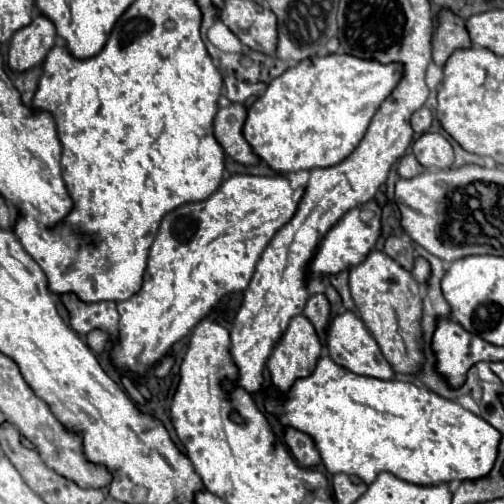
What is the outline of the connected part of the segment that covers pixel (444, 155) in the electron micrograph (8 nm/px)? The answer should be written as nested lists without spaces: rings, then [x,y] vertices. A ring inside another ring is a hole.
[[[424,133],[420,139],[414,141],[412,151],[424,167],[446,169],[454,163],[452,145],[440,133]]]

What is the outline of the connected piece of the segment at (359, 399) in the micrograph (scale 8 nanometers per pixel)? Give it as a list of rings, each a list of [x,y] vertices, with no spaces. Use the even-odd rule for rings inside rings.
[[[320,357],[316,371],[306,379],[298,379],[286,393],[284,401],[278,399],[276,391],[270,391],[266,401],[266,409],[278,415],[282,425],[300,429],[314,439],[330,473],[358,475],[366,485],[370,485],[382,471],[388,471],[414,485],[478,481],[480,477],[488,477],[498,457],[500,431],[492,429],[488,421],[474,415],[472,411],[466,411],[456,401],[448,401],[428,389],[414,385],[412,381],[380,381],[374,377],[350,373],[336,365],[330,357]]]

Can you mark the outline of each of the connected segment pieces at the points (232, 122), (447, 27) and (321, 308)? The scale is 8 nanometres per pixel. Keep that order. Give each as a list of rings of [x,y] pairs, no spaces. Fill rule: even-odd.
[[[232,103],[230,107],[220,109],[214,119],[214,137],[234,161],[254,165],[258,163],[258,157],[252,153],[250,145],[242,137],[244,121],[246,121],[246,109],[242,105]]]
[[[442,9],[438,13],[438,27],[432,37],[432,57],[438,67],[446,63],[446,59],[456,49],[470,47],[470,37],[464,27],[464,19],[454,15],[450,9]]]
[[[314,295],[310,297],[310,301],[304,307],[304,317],[310,319],[310,323],[314,325],[322,345],[326,345],[326,329],[330,323],[330,303],[324,295]]]

